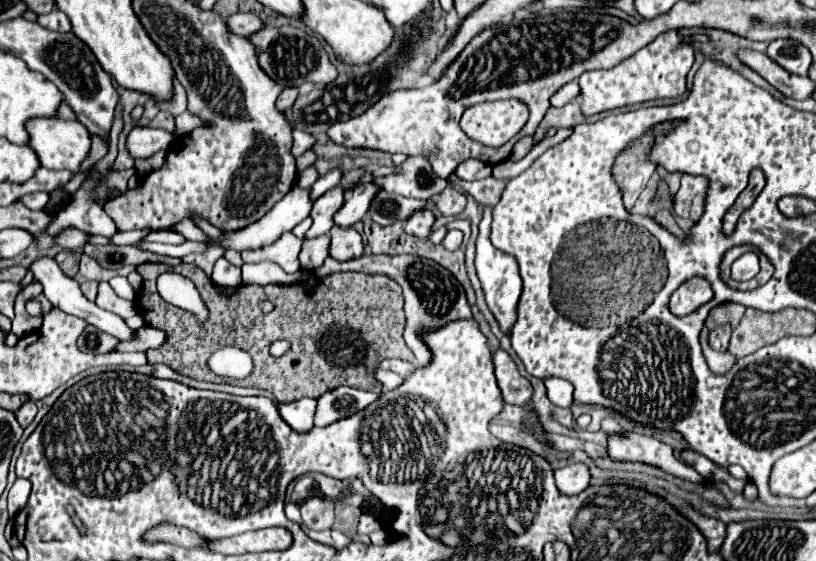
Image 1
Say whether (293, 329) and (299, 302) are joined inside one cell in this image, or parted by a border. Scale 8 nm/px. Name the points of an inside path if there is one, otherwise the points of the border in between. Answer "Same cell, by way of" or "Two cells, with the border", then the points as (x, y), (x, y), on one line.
Same cell, by way of (297, 316)

